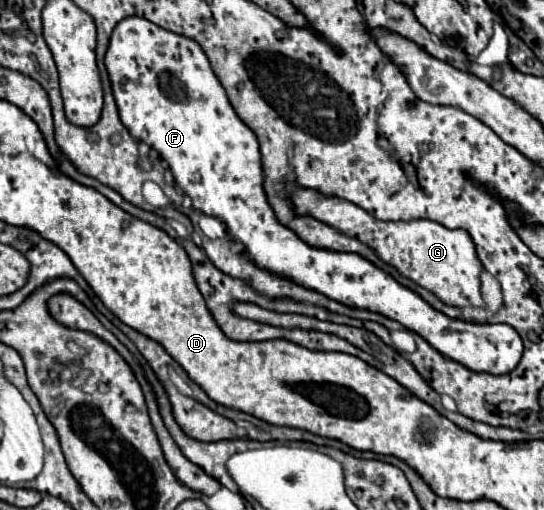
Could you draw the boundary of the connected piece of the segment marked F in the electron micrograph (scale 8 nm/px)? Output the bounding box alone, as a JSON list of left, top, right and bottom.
[105,17,523,375]

